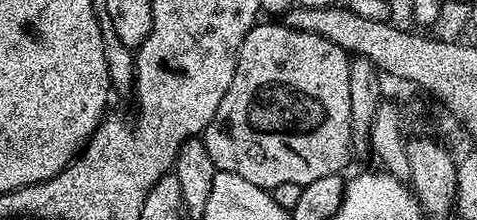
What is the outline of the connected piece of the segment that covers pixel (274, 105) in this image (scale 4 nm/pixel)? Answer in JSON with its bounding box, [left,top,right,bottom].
[201,23,353,190]

